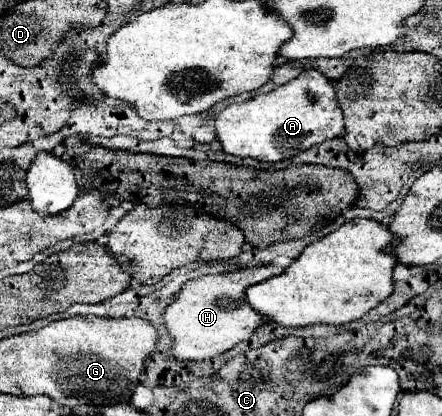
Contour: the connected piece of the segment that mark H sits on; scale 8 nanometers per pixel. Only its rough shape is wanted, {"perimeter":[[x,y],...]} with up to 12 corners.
{"perimeter":[[243,267],[185,283],[165,309],[173,355],[223,355],[263,323],[245,289],[281,275]]}

